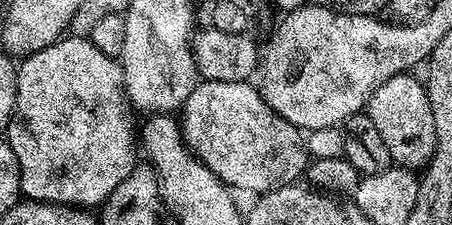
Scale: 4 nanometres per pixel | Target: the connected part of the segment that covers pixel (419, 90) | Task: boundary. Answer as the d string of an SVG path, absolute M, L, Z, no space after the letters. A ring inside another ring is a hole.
M405 74L395 76L369 98L366 111L370 122L382 134L382 142L390 150L393 165L409 170L423 170L427 168L430 158L436 149L436 135L434 134L434 114L430 114L430 98L428 89L423 83L415 80L415 75Z

